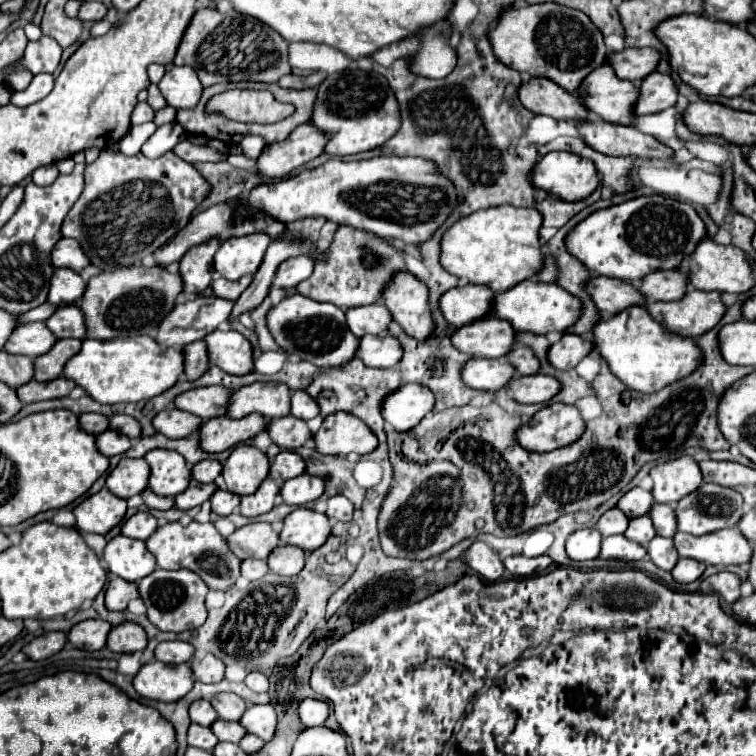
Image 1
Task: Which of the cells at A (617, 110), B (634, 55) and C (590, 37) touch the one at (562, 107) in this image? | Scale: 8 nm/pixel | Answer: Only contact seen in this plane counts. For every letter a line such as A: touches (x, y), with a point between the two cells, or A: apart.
A: touches (585, 105)
B: apart
C: touches (555, 84)

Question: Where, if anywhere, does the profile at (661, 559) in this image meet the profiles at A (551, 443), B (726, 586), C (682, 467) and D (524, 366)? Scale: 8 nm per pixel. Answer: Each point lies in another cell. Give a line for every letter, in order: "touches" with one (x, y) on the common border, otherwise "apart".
A: apart
B: apart
C: apart
D: apart

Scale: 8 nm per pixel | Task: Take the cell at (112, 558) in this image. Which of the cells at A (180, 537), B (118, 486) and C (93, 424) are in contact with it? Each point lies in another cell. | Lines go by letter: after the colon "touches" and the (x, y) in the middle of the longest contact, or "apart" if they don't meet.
A: touches (151, 554)
B: apart
C: apart

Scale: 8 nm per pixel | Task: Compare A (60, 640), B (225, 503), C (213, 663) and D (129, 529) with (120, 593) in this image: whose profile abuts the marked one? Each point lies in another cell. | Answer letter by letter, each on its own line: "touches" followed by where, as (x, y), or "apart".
A: apart
B: apart
C: apart
D: apart

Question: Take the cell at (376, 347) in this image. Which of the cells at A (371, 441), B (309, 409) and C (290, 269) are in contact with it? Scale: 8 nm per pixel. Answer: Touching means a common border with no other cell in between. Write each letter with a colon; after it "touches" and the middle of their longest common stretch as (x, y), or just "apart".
A: apart
B: apart
C: apart

